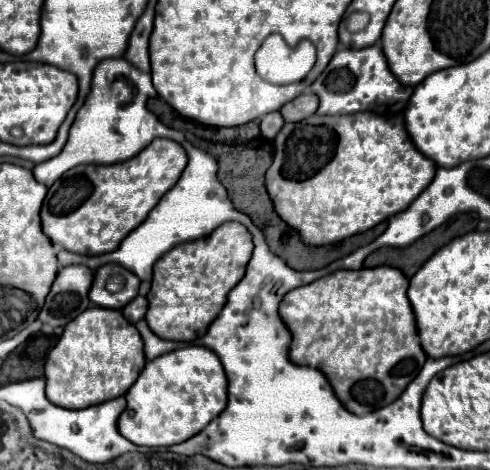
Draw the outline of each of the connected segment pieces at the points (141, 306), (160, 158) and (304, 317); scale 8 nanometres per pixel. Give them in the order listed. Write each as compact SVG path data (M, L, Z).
M136 297L122 309L122 313L130 323L138 323L146 315L146 309L148 309L146 297Z
M154 139L136 157L114 165L78 165L66 171L50 189L44 199L40 217L42 231L56 245L80 255L102 255L114 251L122 239L134 231L154 209L160 197L172 189L186 167L186 151L172 139Z
M394 267L336 271L314 283L292 289L280 303L278 313L292 335L288 347L292 363L322 371L334 395L354 415L366 415L392 403L426 363L406 289L408 279Z

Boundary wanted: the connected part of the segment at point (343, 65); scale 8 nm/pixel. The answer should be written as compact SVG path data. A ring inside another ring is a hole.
M380 45L336 51L322 75L310 85L310 91L320 99L318 115L350 115L358 111L376 113L378 109L380 115L394 115L404 111L404 103L408 103L408 95L412 95L412 87L404 87L396 75L388 71Z

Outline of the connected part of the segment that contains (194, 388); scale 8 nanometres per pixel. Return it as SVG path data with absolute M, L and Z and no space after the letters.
M192 345L192 347L184 347L184 349L170 351L166 355L160 355L146 363L136 383L128 389L126 393L128 405L118 419L118 431L122 437L128 437L134 445L140 445L140 447L170 447L170 445L182 443L194 437L198 431L202 431L214 417L218 417L224 411L226 399L228 399L226 387L228 387L228 381L218 355L206 347Z

